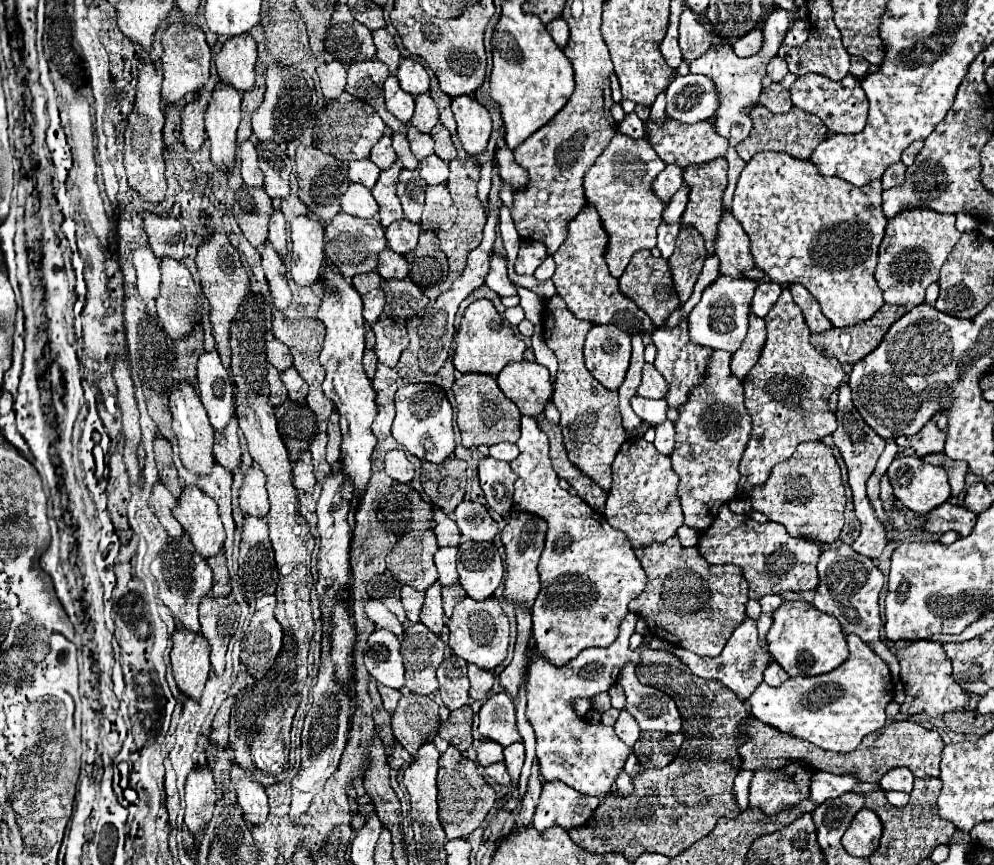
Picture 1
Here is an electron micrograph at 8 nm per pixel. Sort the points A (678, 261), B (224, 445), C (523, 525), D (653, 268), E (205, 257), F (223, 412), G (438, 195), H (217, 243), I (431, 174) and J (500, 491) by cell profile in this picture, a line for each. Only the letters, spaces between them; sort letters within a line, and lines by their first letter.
A
B
C
D
E H
F
G
I
J

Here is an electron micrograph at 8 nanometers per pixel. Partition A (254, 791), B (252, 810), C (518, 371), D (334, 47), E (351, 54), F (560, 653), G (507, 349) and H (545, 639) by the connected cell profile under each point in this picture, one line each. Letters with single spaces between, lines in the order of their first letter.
A B
C
D E
F H
G

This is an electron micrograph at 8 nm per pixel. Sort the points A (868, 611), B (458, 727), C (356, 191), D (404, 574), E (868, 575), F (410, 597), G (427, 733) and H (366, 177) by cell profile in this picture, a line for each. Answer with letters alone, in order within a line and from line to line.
A E
B
C
D
F
G
H

